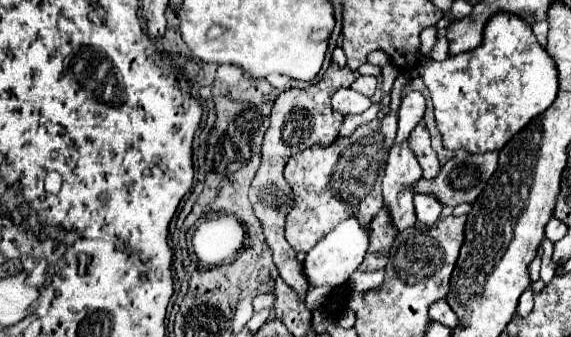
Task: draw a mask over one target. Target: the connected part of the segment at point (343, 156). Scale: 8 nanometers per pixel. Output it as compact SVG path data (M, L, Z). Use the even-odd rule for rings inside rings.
M388 113L384 119L374 119L360 125L350 137L338 137L328 149L314 145L292 155L284 171L284 177L294 191L294 209L286 217L286 241L298 253L310 251L316 241L346 217L356 215L360 221L364 221L364 225L368 225L380 211L384 161L394 143L396 129L396 113Z

